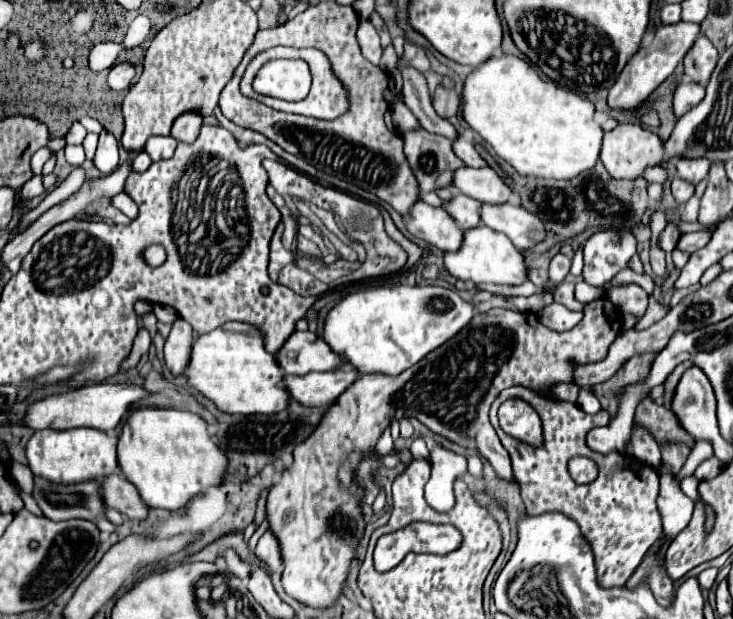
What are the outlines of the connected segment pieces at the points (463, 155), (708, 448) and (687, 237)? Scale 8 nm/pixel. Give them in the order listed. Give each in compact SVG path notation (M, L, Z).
M458 136L458 138L452 142L452 150L454 150L454 154L456 154L466 166L470 166L470 168L484 168L484 166L488 166L488 164L480 158L480 154L476 152L474 144L472 144L470 140L466 140L464 136Z
M700 440L700 442L696 442L696 446L692 448L692 452L690 452L686 464L684 464L684 468L676 474L676 478L682 480L684 476L690 476L690 474L696 470L696 466L698 466L702 460L710 458L712 454L714 454L714 448L712 448L712 442L710 442L710 440Z
M700 230L700 232L690 232L690 234L682 234L678 240L678 248L686 250L688 254L704 248L712 238L712 230Z

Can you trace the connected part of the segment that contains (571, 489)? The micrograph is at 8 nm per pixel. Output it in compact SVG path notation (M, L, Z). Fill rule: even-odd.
M512 386L502 390L490 408L490 422L496 428L502 446L508 450L512 458L514 480L520 486L520 494L530 516L546 514L546 512L562 512L572 518L580 526L580 534L590 544L594 552L594 564L600 584L626 584L630 574L640 564L646 550L656 542L660 532L660 514L656 508L658 498L658 472L620 452L598 454L588 448L586 434L592 428L606 426L610 422L610 414L602 408L598 414L586 414L572 402L550 402L536 396L530 388ZM518 398L528 402L538 416L542 418L544 442L542 446L530 446L520 442L514 436L508 436L498 426L498 408L504 400ZM574 456L588 456L598 466L596 482L588 486L576 484L568 474L568 460Z

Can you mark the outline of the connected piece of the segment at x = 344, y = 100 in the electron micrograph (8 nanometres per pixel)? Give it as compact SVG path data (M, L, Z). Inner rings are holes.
M278 46L278 48L270 48L268 52L258 54L258 56L250 62L250 66L248 66L248 70L246 70L246 74L244 74L242 82L240 82L240 91L244 96L258 100L258 102L262 102L262 104L266 106L272 106L275 110L292 114L302 114L302 116L312 116L312 118L322 118L322 120L332 120L332 118L344 114L344 108L348 108L348 94L344 92L344 86L334 78L332 70L330 70L328 58L326 58L320 50L314 50L314 48L294 50L294 48ZM274 58L300 58L300 60L304 60L304 62L310 66L310 72L312 72L312 88L310 88L310 94L308 94L304 100L300 100L300 102L286 102L286 100L276 100L276 98L262 96L262 94L254 92L254 88L252 88L254 76L258 74L258 70L260 70L268 60L274 60Z

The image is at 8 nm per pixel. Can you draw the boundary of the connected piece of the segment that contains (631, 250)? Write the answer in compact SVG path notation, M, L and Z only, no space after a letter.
M600 230L584 244L584 282L604 286L636 254L636 238L626 230Z

